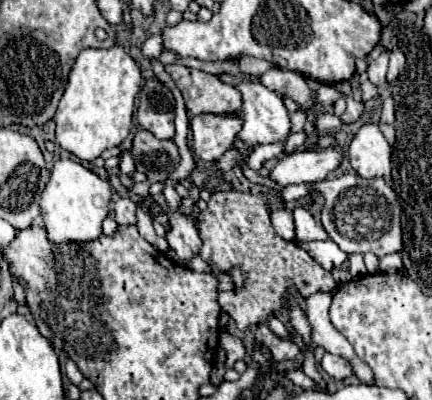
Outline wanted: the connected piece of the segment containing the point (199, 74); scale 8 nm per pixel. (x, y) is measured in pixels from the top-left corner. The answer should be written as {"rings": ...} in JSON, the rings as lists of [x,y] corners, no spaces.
{"rings":[[[166,64],[164,68],[180,88],[184,104],[192,116],[200,112],[240,114],[242,110],[240,92],[234,86],[222,82],[218,76],[182,64]]]}

